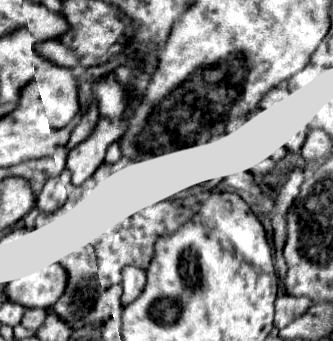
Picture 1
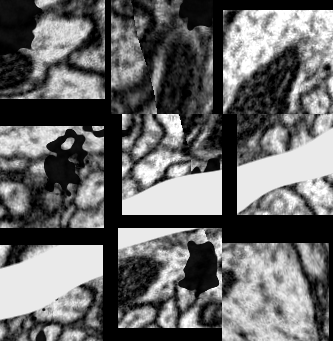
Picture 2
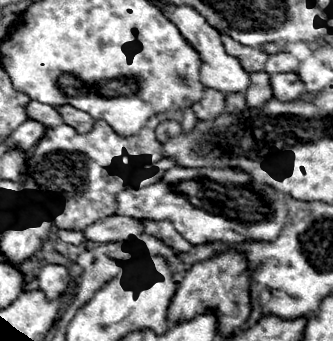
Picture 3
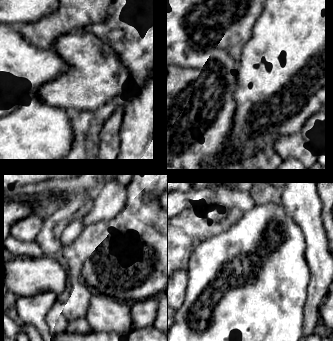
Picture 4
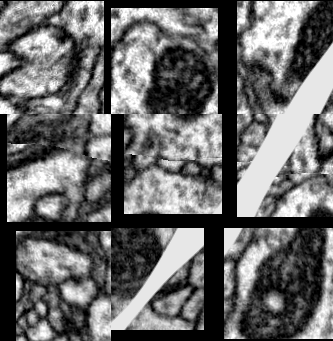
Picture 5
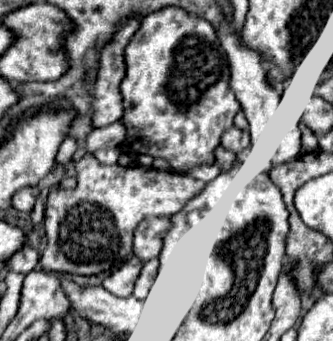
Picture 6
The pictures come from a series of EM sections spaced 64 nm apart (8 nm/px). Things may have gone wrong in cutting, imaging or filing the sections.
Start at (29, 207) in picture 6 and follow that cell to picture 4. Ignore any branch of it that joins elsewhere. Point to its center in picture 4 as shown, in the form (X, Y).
(28, 230)

